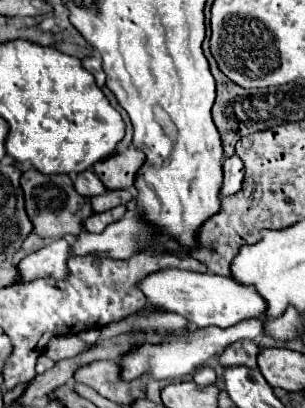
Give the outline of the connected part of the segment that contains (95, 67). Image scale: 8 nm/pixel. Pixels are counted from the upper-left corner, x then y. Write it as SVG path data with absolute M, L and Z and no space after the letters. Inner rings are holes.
M97 55L97 57L87 57L87 59L83 59L83 67L85 67L89 73L93 73L95 81L97 81L97 87L101 89L101 87L105 85L105 73L103 73L103 69L101 69L101 57Z

